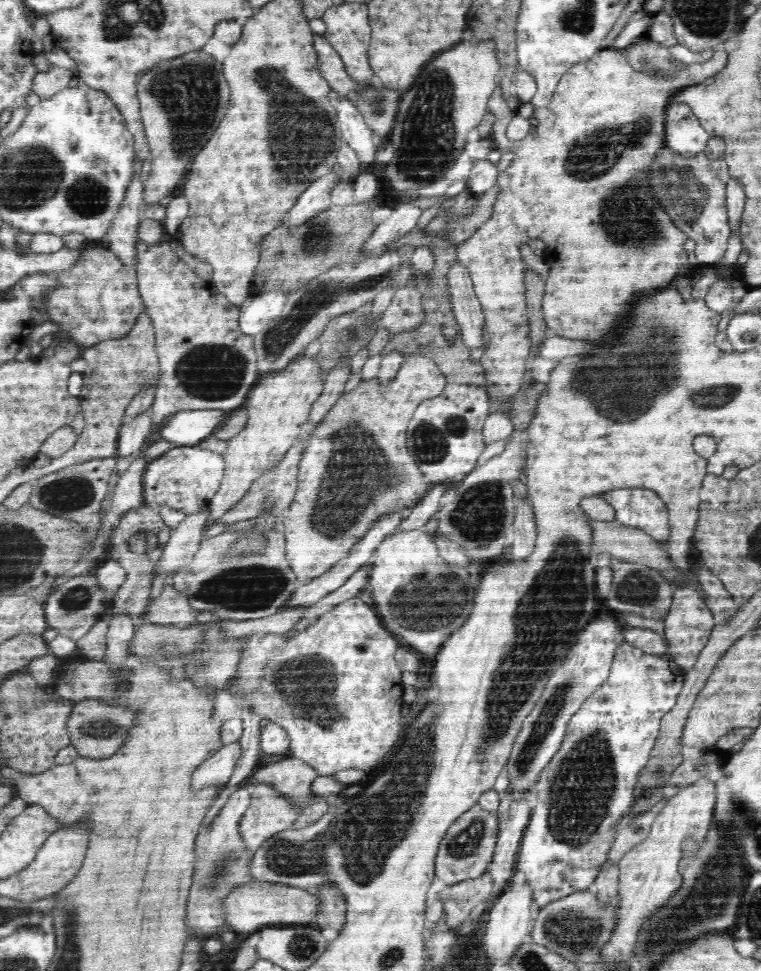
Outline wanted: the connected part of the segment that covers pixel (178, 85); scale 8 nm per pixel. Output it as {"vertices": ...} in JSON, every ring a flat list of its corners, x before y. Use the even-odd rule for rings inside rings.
{"vertices":[[200,50,161,61,136,82,140,114,151,149,151,171,145,180,144,204,157,204,177,192,196,154,211,139,226,114,230,89,223,64]]}

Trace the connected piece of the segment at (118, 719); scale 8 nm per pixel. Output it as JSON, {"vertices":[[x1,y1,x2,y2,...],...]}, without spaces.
{"vertices":[[86,699,75,703,68,718,68,733,70,733,71,745,76,748,80,757,88,759,105,759,120,750,120,746,126,742,128,730,136,722,136,710,134,708,110,705,98,699]]}

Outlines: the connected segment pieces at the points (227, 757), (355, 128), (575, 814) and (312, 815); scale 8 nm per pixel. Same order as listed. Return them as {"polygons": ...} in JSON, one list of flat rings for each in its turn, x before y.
{"polygons":[[[237,741,222,746,208,760,204,760,204,764,200,764,192,774,192,792,198,792,208,786,218,786,220,790,227,785,241,752,241,746]],[[339,98,335,107,337,126,342,135,342,142,355,150,359,163,364,168,375,166,374,154,378,146,372,140,372,130,365,123,360,111,351,103,351,100]],[[623,642,616,648,614,656,609,678,569,720,558,752,540,772,540,778,533,786,537,792,536,810,531,811,528,828,520,842,515,870,524,872,526,884,532,888,533,904,538,905,538,909,594,886,602,865,607,861,612,836,618,830,616,822,634,802,633,790,639,772,650,758,661,720,675,707,682,692,686,672,674,662,669,652,648,654,633,644]],[[290,756,257,768,250,777,251,786,256,783,272,785,276,791,288,797,296,805,296,809,300,809,300,816,292,826,296,830,312,826,328,810,324,800,312,804,312,796,318,795,312,795,311,786,318,778,316,769,304,760]]]}

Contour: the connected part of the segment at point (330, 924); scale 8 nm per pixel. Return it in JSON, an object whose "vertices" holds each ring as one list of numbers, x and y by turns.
{"vertices":[[332,882,318,889,318,899,321,900,319,912,316,913,316,926,321,929,322,936,327,942,334,941,340,936,346,924,347,903,340,890]]}

